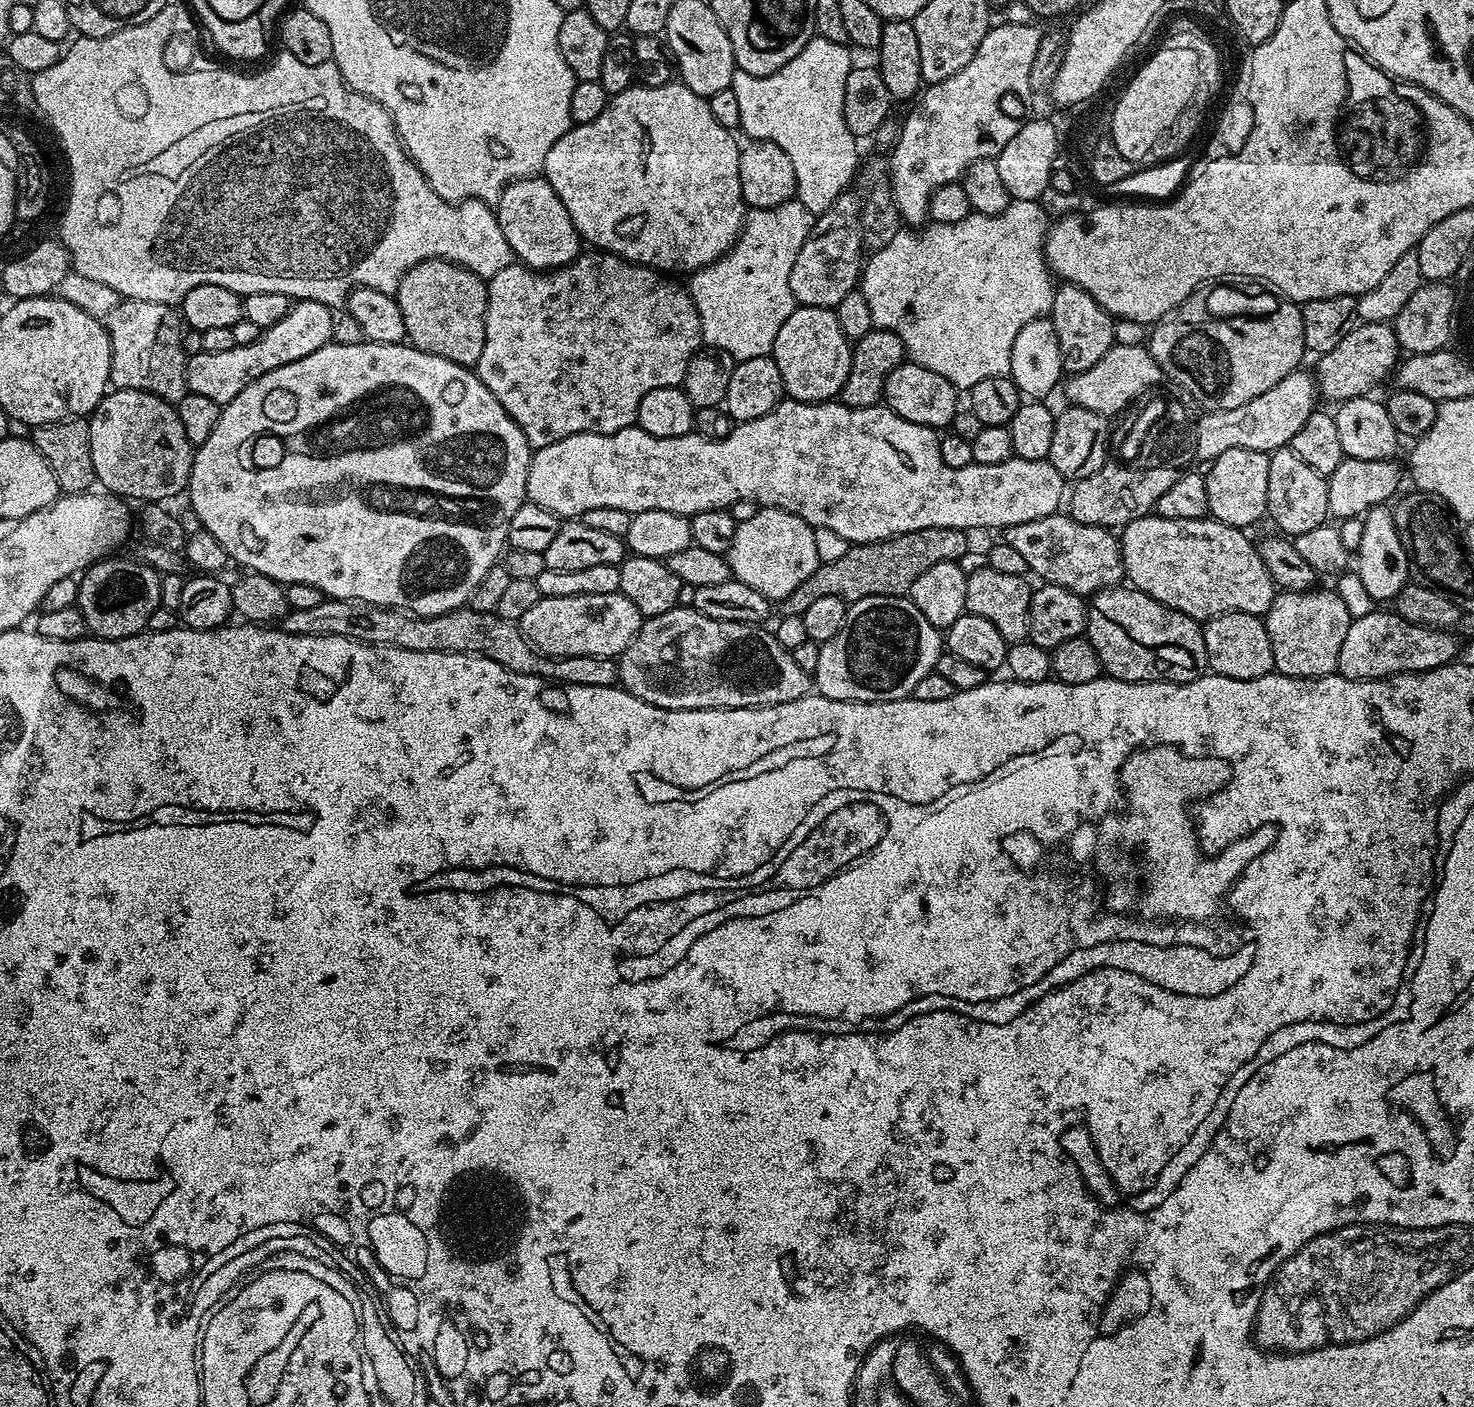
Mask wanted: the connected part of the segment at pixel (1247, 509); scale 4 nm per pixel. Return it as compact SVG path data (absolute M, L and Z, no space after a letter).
M1235 448L1226 450L1214 459L1210 474L1204 478L1208 495L1208 511L1211 519L1248 530L1251 524L1265 519L1268 510L1268 487L1270 486L1269 453L1258 450Z

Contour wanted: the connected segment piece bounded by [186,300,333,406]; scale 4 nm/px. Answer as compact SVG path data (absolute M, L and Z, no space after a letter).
M301 300L293 303L291 310L274 326L263 329L260 337L250 344L235 344L230 350L222 350L219 354L203 351L188 356L186 366L186 382L188 391L203 394L221 406L229 404L250 382L262 378L262 374L270 374L270 370L278 370L278 366L286 366L290 362L298 362L298 358L306 358L306 354L314 354L322 346L333 339L333 309L322 302Z

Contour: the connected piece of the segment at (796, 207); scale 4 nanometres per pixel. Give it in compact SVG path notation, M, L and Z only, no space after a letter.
M798 199L787 200L782 206L773 208L753 208L745 215L744 227L740 229L740 239L725 256L720 256L712 264L691 273L686 287L692 296L700 319L700 339L709 348L717 348L733 356L737 362L750 358L772 355L774 338L782 330L782 322L790 318L797 308L796 299L790 290L790 270L798 262L798 250L806 246L816 227L816 216Z

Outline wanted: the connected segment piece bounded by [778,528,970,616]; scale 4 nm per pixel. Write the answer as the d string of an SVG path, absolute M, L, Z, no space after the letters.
M927 528L926 530L914 530L901 536L891 536L889 540L875 540L869 544L852 544L835 562L826 562L802 582L802 586L797 586L785 600L779 601L778 610L780 616L803 616L818 598L842 598L846 602L870 598L871 596L907 596L910 586L919 576L930 570L930 566L938 566L938 562L958 562L962 554L970 550L968 544L969 533L963 528Z

